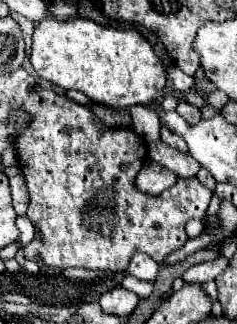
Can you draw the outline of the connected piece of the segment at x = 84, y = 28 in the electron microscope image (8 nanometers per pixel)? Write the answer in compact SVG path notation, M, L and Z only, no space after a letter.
M74 17L68 21L40 21L32 35L30 61L42 79L66 91L82 91L94 101L118 109L160 101L160 89L168 81L164 65L160 63L152 45L136 29L122 31L102 27L84 17Z

